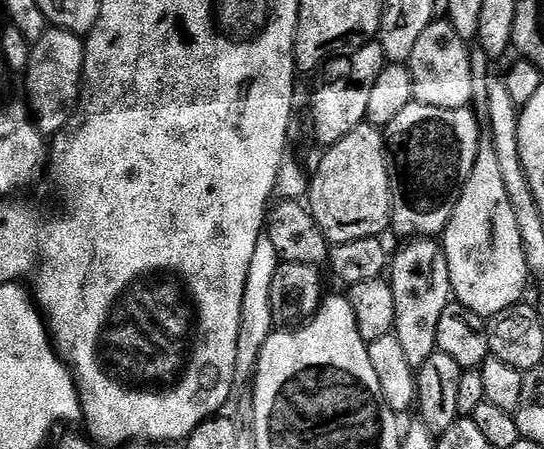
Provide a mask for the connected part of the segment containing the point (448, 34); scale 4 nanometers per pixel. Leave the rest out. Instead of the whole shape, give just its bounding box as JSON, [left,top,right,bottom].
[407,17,473,109]

